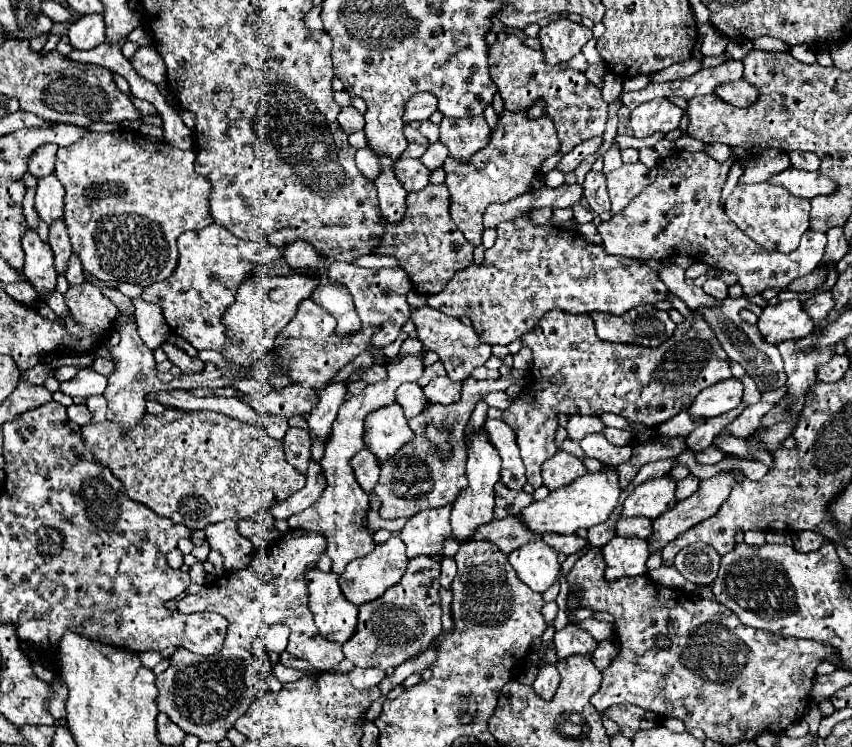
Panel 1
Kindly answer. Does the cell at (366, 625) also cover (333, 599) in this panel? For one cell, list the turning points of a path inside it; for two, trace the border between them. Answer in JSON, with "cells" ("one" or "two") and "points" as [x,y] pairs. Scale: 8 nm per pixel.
{"cells":"two","points":[[342,645],[345,644],[345,642],[347,642],[349,638],[353,637],[354,631],[356,630],[358,620],[358,607]]}

